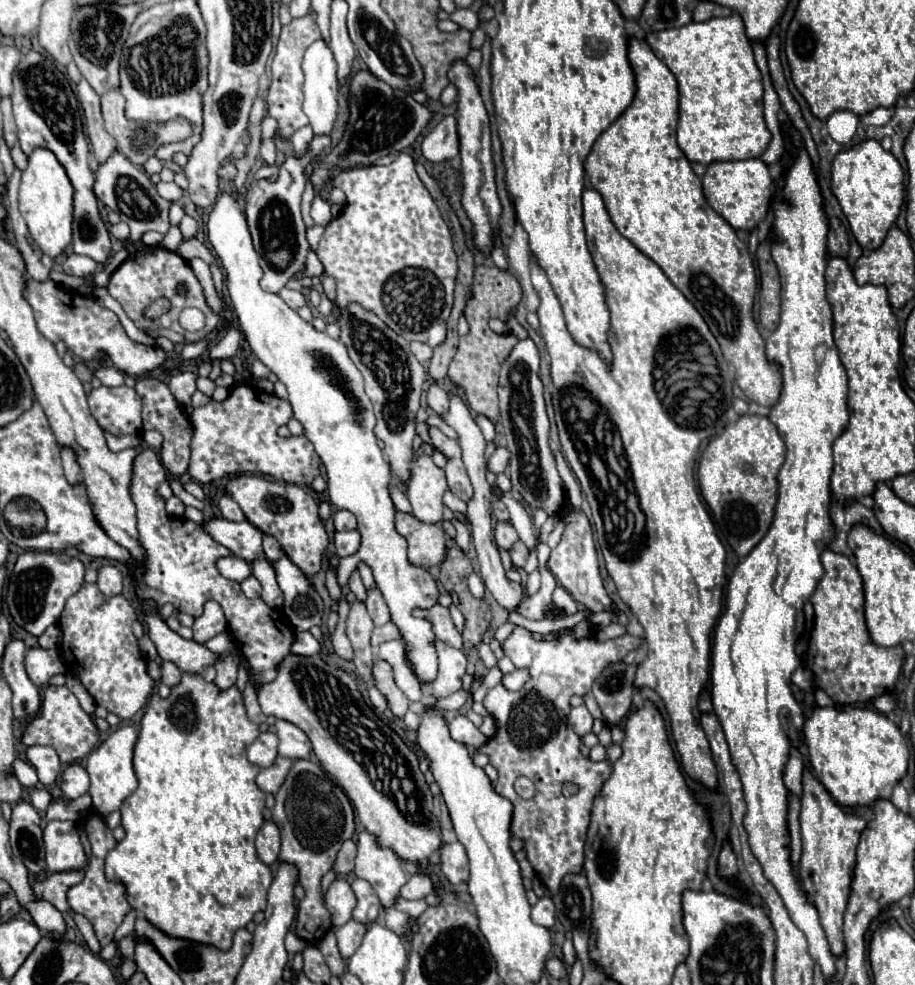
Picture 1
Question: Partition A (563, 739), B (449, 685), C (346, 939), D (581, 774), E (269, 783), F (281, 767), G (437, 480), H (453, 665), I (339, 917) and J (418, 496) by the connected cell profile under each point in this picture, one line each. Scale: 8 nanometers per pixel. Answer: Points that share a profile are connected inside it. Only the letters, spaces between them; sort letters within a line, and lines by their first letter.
A D
B H
C
E F
G J
I

